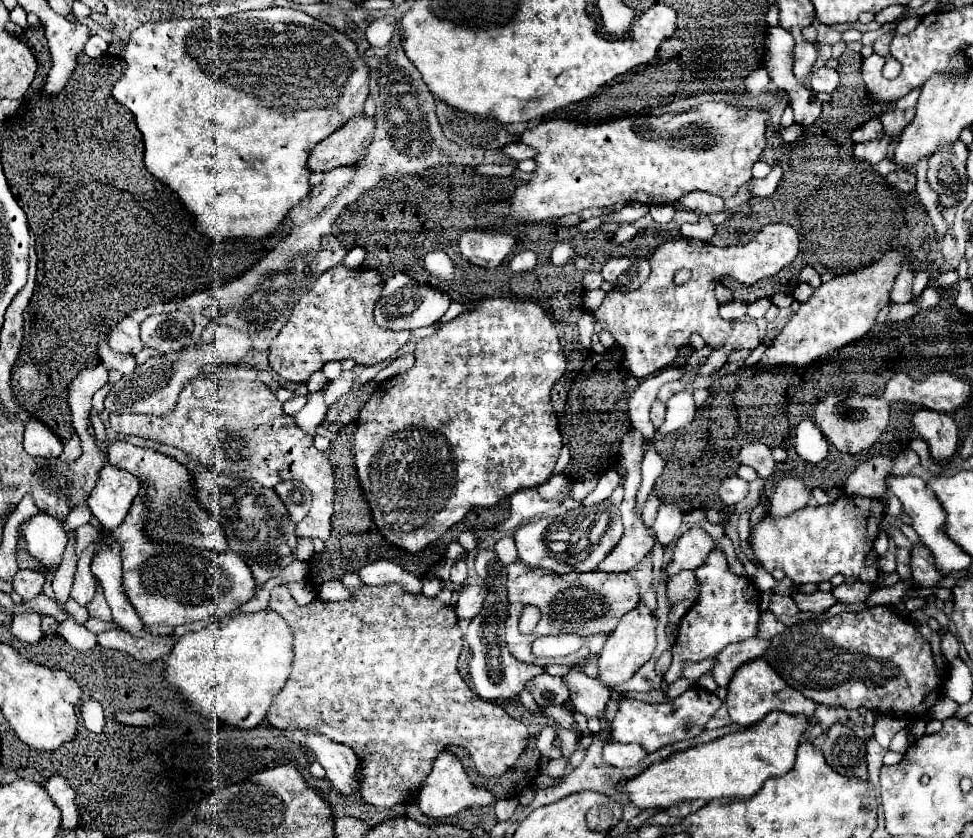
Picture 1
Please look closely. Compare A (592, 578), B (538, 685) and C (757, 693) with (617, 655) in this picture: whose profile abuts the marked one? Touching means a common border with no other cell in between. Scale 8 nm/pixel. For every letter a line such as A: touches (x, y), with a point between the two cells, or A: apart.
A: touches (622, 616)
B: apart
C: apart

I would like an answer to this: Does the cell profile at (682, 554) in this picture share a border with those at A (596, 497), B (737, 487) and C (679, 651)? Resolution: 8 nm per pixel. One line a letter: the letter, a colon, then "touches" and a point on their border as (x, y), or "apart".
A: apart
B: apart
C: touches (706, 558)

